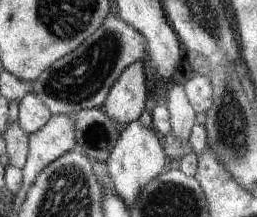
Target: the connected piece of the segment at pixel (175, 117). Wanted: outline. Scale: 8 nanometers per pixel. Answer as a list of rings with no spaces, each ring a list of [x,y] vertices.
[[[176,80],[169,88],[167,105],[171,133],[182,143],[188,143],[192,127],[196,124],[196,111],[187,99],[184,84]]]

